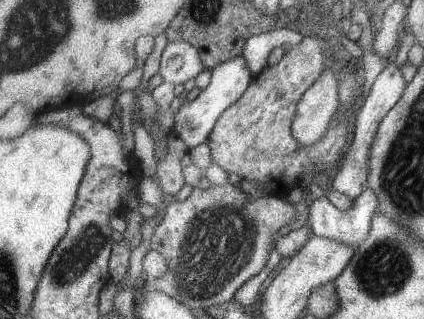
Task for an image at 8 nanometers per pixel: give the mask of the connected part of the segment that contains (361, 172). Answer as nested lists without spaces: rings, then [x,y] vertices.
[[[394,59],[387,61],[387,66],[380,72],[376,78],[369,96],[364,105],[360,108],[360,113],[356,116],[354,124],[354,139],[345,153],[344,160],[332,181],[332,188],[346,194],[353,201],[365,192],[368,174],[370,171],[370,152],[374,143],[375,135],[378,133],[380,122],[383,122],[387,113],[398,103],[407,88],[407,80],[401,74],[401,68],[394,64]]]

